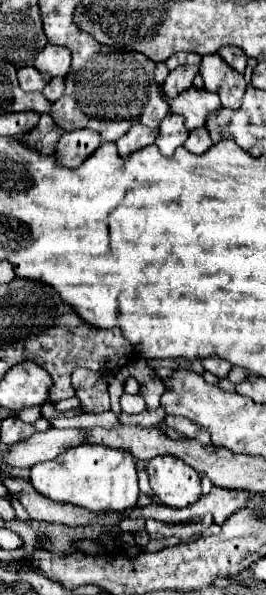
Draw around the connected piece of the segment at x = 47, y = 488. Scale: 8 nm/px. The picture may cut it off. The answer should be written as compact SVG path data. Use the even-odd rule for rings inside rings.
M80 444L58 454L54 460L32 466L30 482L40 494L54 502L82 506L92 512L130 510L136 506L140 496L136 458L120 448L108 448L98 444Z

